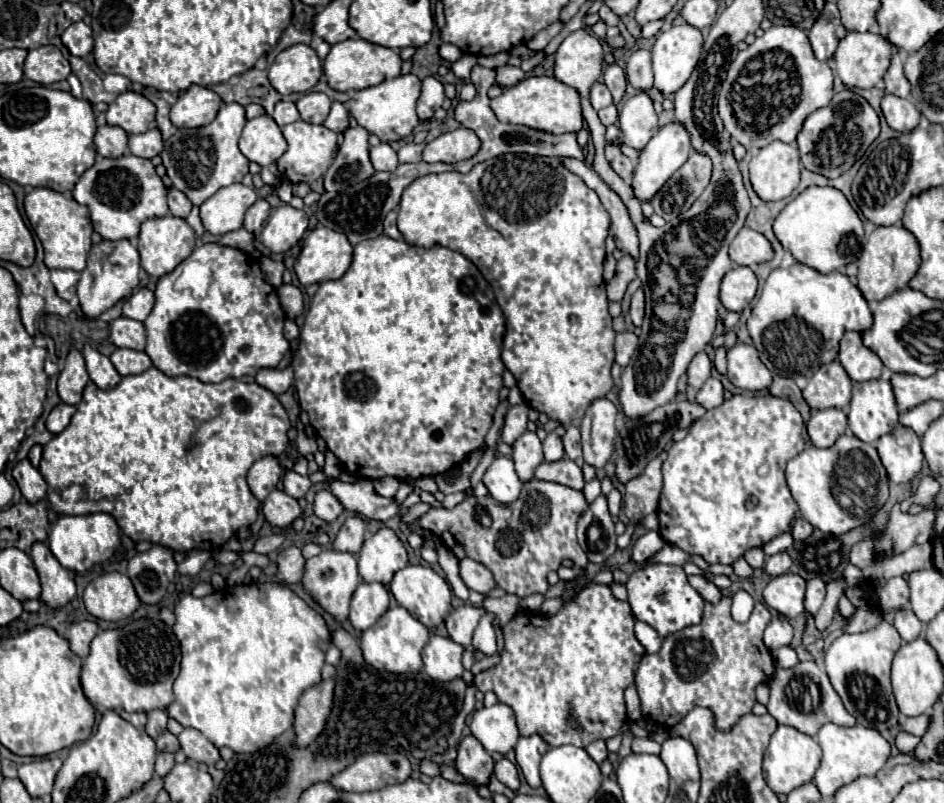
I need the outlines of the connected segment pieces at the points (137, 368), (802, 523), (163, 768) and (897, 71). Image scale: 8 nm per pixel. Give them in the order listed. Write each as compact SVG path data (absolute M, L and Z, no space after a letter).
M117 348L111 354L111 362L115 364L117 372L121 376L129 376L129 374L141 374L147 368L151 368L151 358L145 352L139 350L129 350L129 348Z
M797 518L795 524L793 524L793 528L791 528L791 534L793 534L795 542L801 542L801 540L805 540L805 538L809 538L813 534L813 526L807 520Z
M157 752L157 758L155 758L155 772L159 776L165 776L171 768L173 768L175 760L173 760L173 754L171 752Z
M899 48L893 50L893 60L891 60L891 66L889 70L885 72L885 86L889 94L895 94L895 96L901 96L901 98L909 98L911 96L911 84L909 80L905 78L905 72L903 72L903 62L905 62L905 56L901 54Z

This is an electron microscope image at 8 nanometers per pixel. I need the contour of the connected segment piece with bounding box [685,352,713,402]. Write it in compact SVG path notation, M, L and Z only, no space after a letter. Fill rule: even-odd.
M699 352L689 368L687 368L687 374L689 374L689 380L687 380L687 400L689 402L695 402L695 396L697 396L697 390L701 390L701 386L705 384L705 380L711 376L711 360L707 358L705 352Z

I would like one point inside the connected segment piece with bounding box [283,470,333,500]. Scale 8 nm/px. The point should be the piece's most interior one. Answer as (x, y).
(295, 485)

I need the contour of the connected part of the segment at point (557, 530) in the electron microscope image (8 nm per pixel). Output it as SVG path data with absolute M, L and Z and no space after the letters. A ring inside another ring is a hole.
M529 480L523 484L519 498L513 504L501 506L501 502L493 500L491 496L469 496L463 504L447 510L447 508L431 508L427 514L421 518L421 526L431 530L435 536L439 536L447 548L451 548L457 558L471 558L481 564L485 564L493 576L499 588L505 592L517 594L521 598L529 594L545 594L549 584L547 584L547 574L549 570L557 570L563 560L571 560L575 568L581 568L587 564L585 552L577 544L577 520L579 516L589 508L585 496L581 490L573 490L563 484L555 482L543 482L543 480Z

